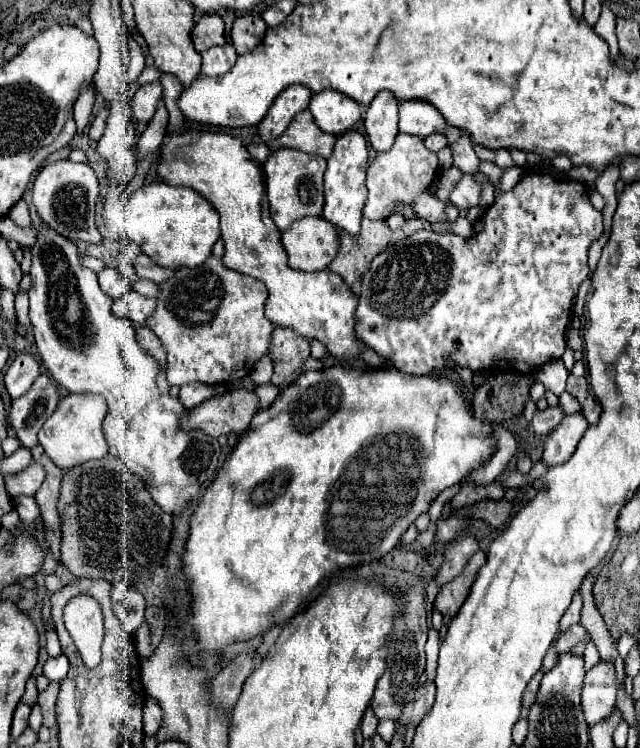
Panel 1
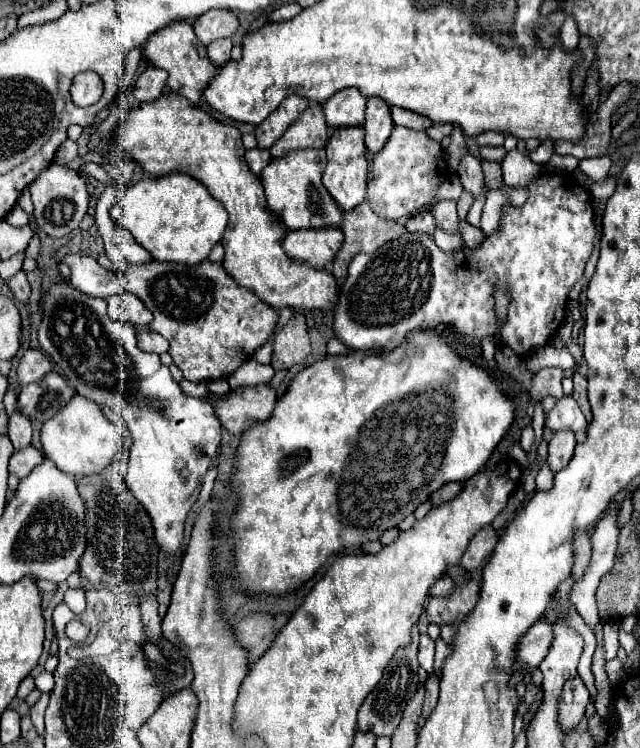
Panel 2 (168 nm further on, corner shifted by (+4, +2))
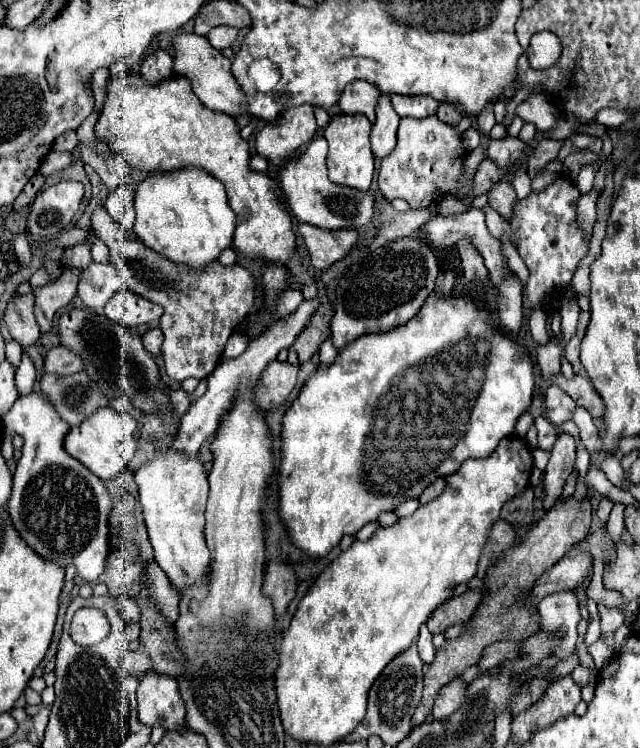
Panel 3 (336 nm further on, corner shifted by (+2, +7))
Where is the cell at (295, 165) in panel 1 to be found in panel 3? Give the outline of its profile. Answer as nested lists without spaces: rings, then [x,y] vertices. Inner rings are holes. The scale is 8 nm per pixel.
[[[315,137],[297,159],[289,159],[279,169],[279,181],[285,191],[293,215],[309,225],[321,229],[361,229],[373,219],[373,197],[369,191],[355,191],[351,187],[335,185],[327,179],[327,141]]]

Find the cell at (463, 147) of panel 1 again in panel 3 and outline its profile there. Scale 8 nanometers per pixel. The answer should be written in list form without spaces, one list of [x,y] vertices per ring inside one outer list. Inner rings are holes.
[[[499,179],[499,181],[493,181],[491,189],[487,191],[487,197],[489,197],[489,205],[501,213],[503,219],[511,219],[511,213],[513,213],[513,205],[515,205],[515,191],[513,187]]]

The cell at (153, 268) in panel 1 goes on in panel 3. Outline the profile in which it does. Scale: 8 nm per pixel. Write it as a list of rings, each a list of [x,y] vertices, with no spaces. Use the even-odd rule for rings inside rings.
[[[119,185],[105,201],[105,209],[111,213],[111,217],[119,223],[123,229],[133,228],[135,211],[133,207],[133,195],[135,191],[127,185]]]

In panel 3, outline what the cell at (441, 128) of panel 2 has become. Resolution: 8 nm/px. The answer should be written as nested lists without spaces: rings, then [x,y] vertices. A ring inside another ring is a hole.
[[[439,105],[435,115],[439,121],[443,121],[447,125],[457,125],[463,117],[463,113],[459,113],[459,109],[451,109],[451,105]]]

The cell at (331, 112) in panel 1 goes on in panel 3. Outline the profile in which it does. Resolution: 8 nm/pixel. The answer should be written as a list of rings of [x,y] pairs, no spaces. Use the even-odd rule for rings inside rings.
[[[353,81],[351,85],[347,85],[343,89],[337,105],[339,105],[341,113],[347,113],[347,115],[363,113],[373,123],[375,121],[375,105],[377,105],[379,95],[381,93],[379,93],[379,89],[375,89],[375,85],[371,85],[367,81]]]

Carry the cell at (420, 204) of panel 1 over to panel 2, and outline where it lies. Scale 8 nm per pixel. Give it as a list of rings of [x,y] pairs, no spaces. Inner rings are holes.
[[[441,200],[431,208],[433,216],[435,216],[435,224],[437,228],[449,232],[449,234],[459,234],[459,216],[455,210],[455,202],[453,200]]]

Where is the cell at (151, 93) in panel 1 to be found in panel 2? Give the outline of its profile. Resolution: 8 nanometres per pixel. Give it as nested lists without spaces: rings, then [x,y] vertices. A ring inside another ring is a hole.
[[[147,66],[135,82],[133,96],[137,102],[151,102],[157,100],[167,86],[167,72],[155,66]]]

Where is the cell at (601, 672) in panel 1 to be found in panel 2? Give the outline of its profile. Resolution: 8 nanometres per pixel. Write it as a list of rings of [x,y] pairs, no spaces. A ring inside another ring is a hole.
[[[579,676],[567,680],[563,686],[563,692],[561,692],[559,710],[557,710],[559,712],[559,726],[565,732],[573,730],[579,724],[579,720],[585,714],[587,702],[589,702],[589,690],[585,688],[583,680]]]

